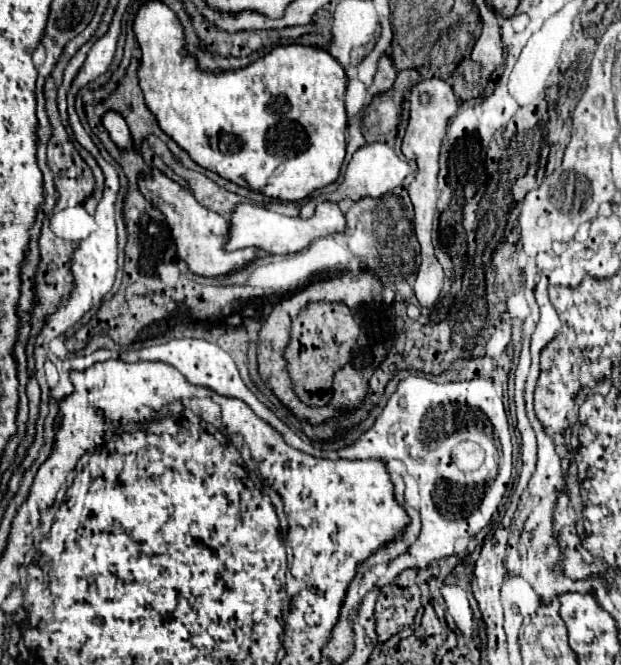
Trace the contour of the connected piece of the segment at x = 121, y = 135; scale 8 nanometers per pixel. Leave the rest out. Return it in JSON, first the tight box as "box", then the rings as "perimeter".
{"box":[103,112,131,148],"perimeter":[[[107,112],[103,116],[103,126],[107,128],[111,140],[119,146],[119,148],[131,148],[131,134],[129,134],[129,128],[123,120],[121,114],[117,112]]]}

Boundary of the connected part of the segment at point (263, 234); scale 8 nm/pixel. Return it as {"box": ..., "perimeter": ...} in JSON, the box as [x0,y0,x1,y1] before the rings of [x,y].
{"box":[229,202,347,254],"perimeter":[[[321,202],[311,218],[289,218],[279,212],[273,212],[265,206],[257,204],[239,204],[237,210],[231,214],[231,234],[229,234],[229,250],[239,248],[259,248],[269,254],[295,254],[307,248],[315,238],[329,236],[335,232],[343,232],[347,226],[345,214],[335,202]]]}

